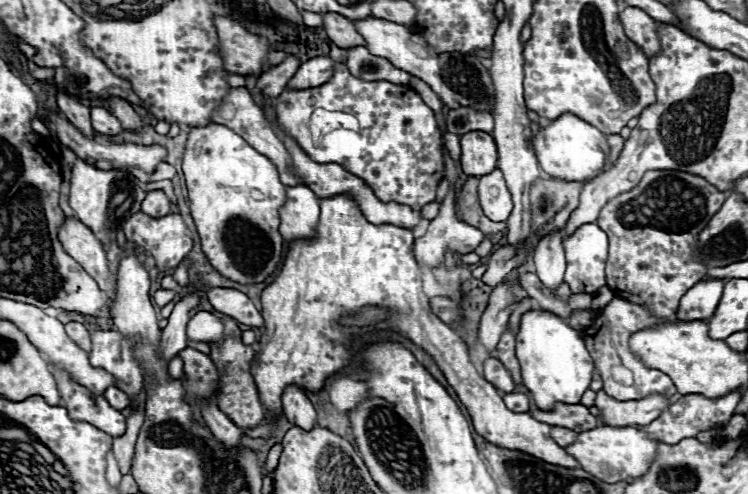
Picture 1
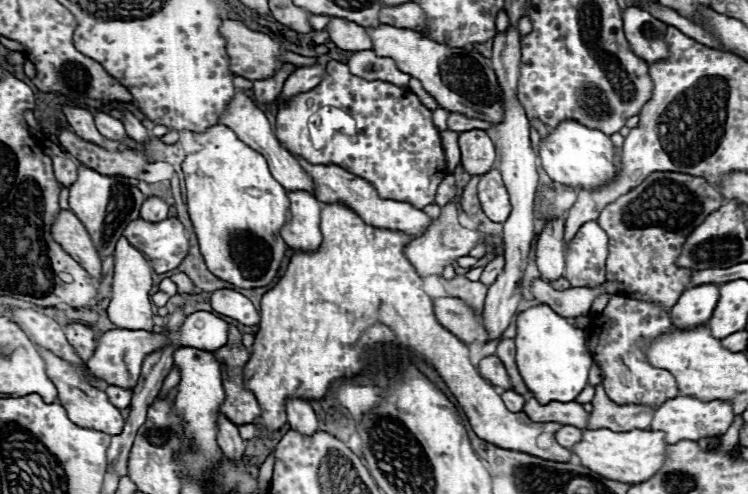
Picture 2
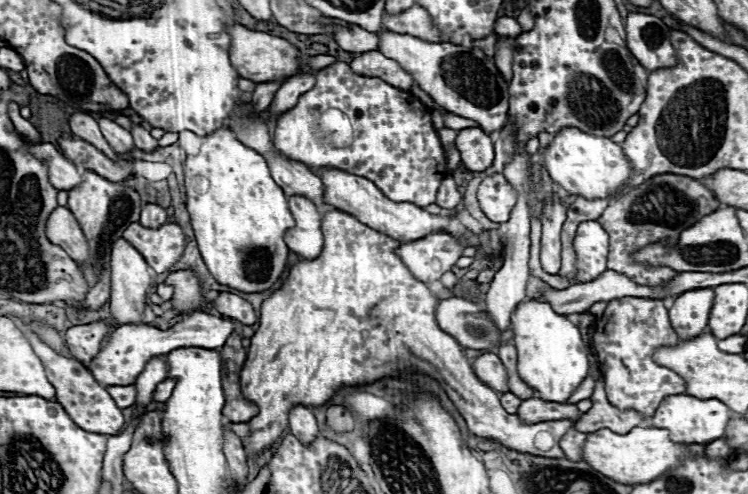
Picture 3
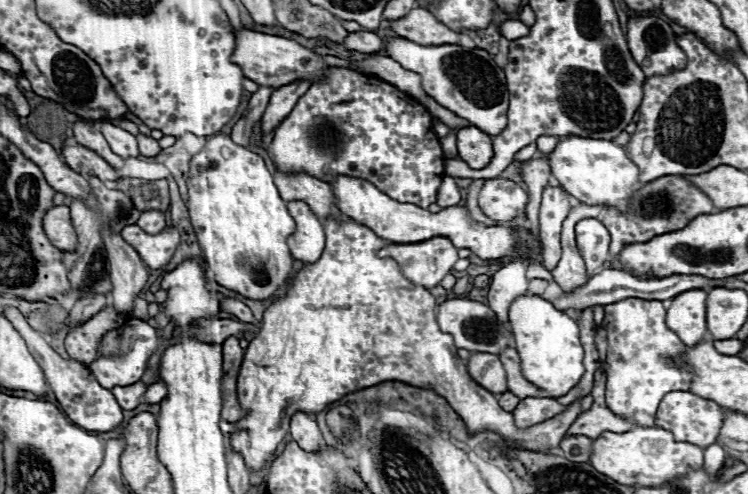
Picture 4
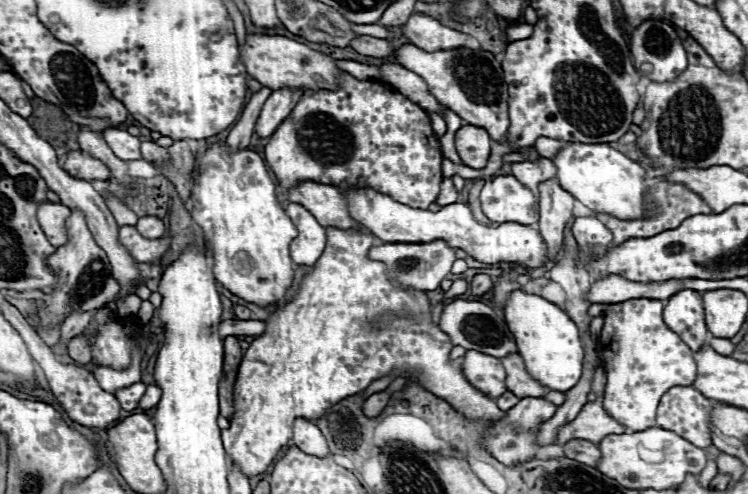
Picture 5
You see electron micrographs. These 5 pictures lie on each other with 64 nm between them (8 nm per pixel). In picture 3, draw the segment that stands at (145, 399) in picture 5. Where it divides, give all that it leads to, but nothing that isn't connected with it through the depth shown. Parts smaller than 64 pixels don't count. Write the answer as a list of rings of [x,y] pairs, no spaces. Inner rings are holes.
[[[166,378],[162,384],[158,384],[158,388],[156,388],[156,392],[154,392],[154,400],[156,400],[156,402],[166,402],[166,400],[170,398],[172,390],[174,390],[174,384],[176,384],[174,378]]]

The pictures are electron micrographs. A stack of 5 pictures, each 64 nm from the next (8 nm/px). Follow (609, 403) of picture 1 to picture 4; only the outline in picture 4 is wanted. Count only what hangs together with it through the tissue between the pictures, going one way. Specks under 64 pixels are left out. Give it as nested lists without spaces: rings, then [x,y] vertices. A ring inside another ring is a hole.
[[[596,370],[594,374],[594,388],[592,388],[592,396],[594,396],[594,404],[590,410],[582,412],[578,416],[578,420],[570,426],[566,436],[588,436],[588,438],[598,438],[602,432],[610,430],[610,432],[628,432],[634,422],[616,416],[604,400],[604,372]]]

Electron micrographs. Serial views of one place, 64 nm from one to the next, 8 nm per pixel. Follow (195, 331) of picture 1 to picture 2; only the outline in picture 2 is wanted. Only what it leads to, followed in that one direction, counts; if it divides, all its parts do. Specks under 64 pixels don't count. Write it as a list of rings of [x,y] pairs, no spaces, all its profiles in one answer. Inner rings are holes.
[[[194,312],[184,320],[180,332],[172,336],[172,342],[212,352],[226,344],[226,334],[228,324],[224,320],[210,312]]]

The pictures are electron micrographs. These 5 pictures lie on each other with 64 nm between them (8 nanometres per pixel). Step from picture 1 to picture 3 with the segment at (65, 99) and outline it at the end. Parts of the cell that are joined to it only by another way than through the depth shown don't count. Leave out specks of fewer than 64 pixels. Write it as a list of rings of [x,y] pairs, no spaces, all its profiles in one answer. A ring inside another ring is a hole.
[[[76,112],[70,116],[70,128],[72,128],[72,134],[94,144],[98,150],[102,150],[106,156],[110,158],[118,158],[118,154],[108,146],[108,142],[104,140],[100,128],[98,128],[98,122],[94,116],[86,114],[86,112]]]

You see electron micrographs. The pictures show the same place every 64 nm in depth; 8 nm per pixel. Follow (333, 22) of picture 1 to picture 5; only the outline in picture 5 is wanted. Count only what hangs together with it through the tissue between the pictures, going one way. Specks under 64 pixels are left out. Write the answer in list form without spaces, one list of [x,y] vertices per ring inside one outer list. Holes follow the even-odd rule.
[[[368,34],[356,36],[350,42],[350,48],[354,48],[356,52],[360,52],[364,56],[374,56],[374,58],[392,58],[392,54],[394,54],[394,46],[390,42],[368,36]]]

